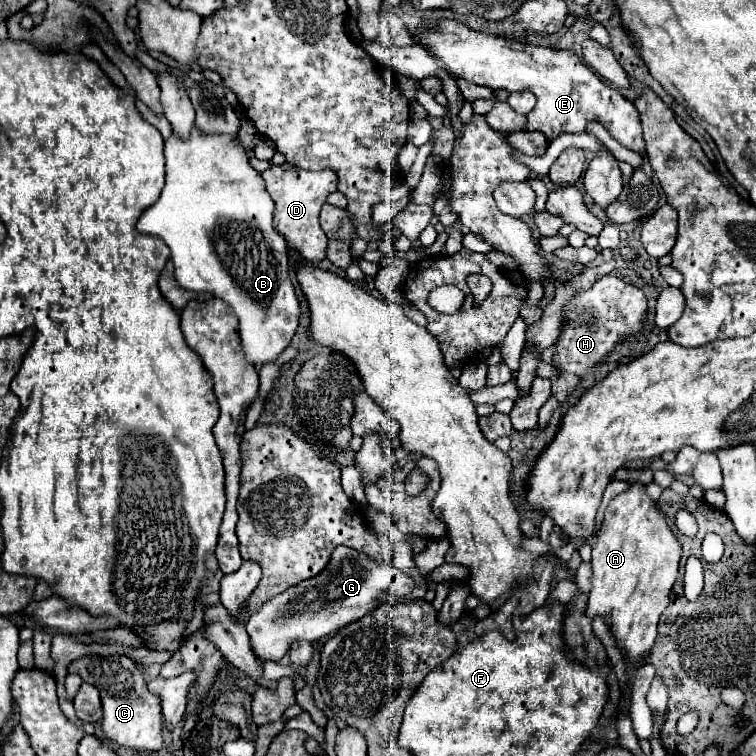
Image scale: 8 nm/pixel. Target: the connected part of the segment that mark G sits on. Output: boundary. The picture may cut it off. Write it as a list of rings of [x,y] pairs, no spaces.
[[[337,547],[327,563],[327,567],[299,585],[289,587],[287,591],[275,595],[267,603],[263,603],[247,621],[247,633],[251,637],[251,647],[255,647],[255,655],[271,661],[279,661],[287,655],[291,643],[295,641],[293,633],[269,629],[263,631],[263,625],[329,625],[329,635],[343,629],[345,625],[369,615],[377,603],[383,599],[385,591],[393,593],[403,587],[403,593],[409,595],[413,589],[413,579],[385,563],[367,559],[365,553],[359,553],[349,547]]]

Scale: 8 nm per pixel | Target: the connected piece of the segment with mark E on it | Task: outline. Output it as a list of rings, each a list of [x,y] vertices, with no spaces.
[[[425,19],[421,21],[419,29],[419,45],[431,51],[437,59],[441,59],[447,69],[457,77],[465,79],[475,85],[485,85],[493,91],[507,89],[507,91],[531,91],[537,97],[537,105],[531,115],[527,115],[529,125],[527,131],[541,131],[547,135],[549,141],[553,141],[561,133],[583,133],[587,123],[599,121],[605,125],[605,129],[625,147],[645,153],[645,143],[643,143],[643,133],[641,133],[641,123],[639,123],[639,113],[633,103],[629,103],[617,89],[609,87],[603,83],[583,61],[575,51],[561,51],[553,47],[541,47],[541,45],[531,45],[531,43],[519,43],[511,41],[505,37],[497,35],[487,35],[481,31],[469,29],[465,23],[459,23],[455,19]]]

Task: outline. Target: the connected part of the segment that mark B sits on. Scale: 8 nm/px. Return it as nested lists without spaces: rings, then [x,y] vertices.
[[[197,127],[189,141],[181,141],[171,135],[165,141],[165,159],[167,183],[159,199],[139,217],[137,229],[165,241],[171,251],[175,281],[179,287],[193,293],[211,293],[235,311],[245,361],[253,367],[277,361],[295,335],[301,309],[289,279],[289,249],[283,235],[273,231],[275,203],[263,189],[261,175],[249,165],[247,153],[237,139],[231,143],[231,139],[219,139],[219,135],[203,135]]]

